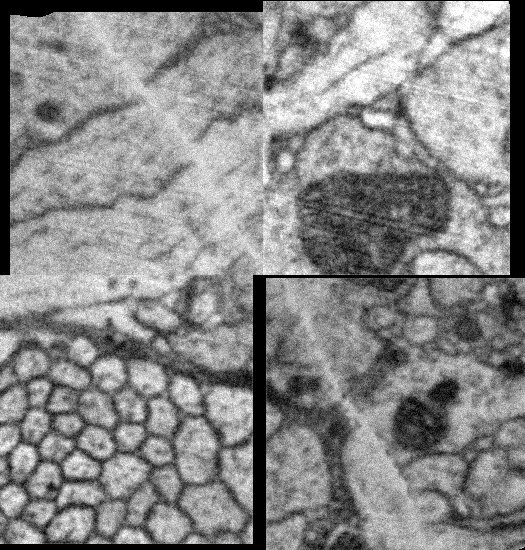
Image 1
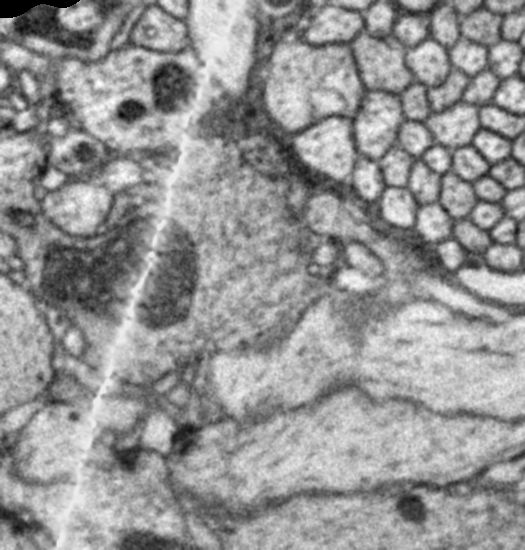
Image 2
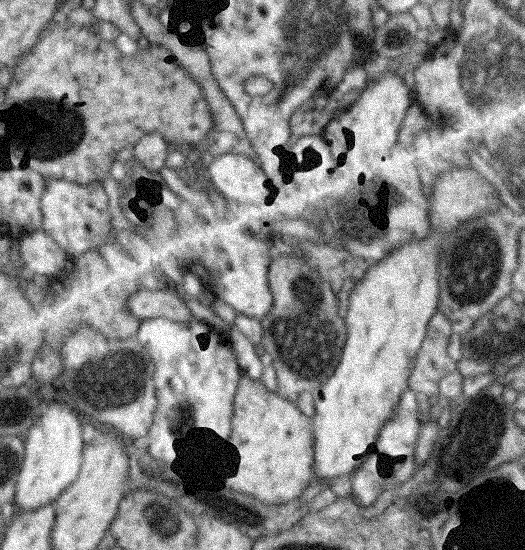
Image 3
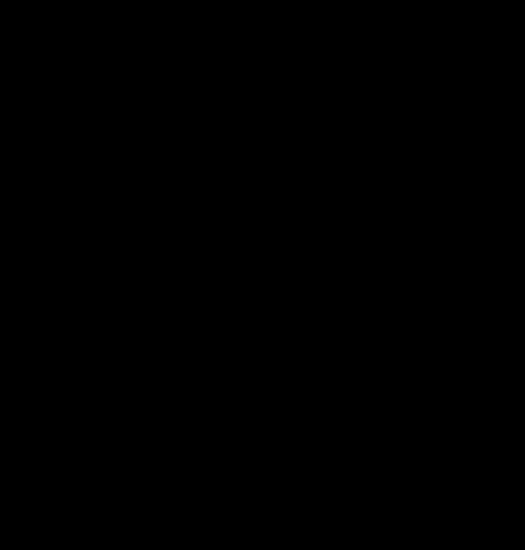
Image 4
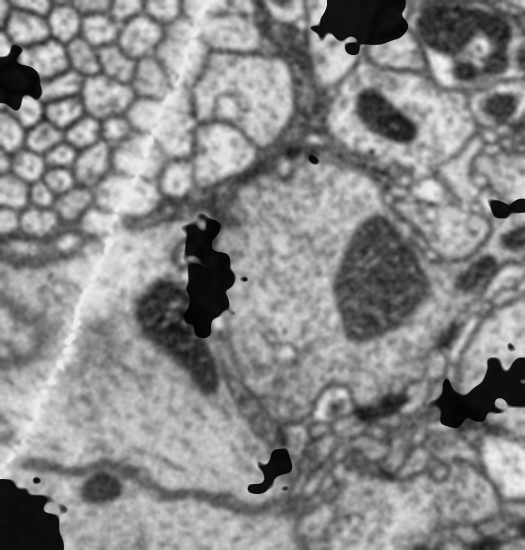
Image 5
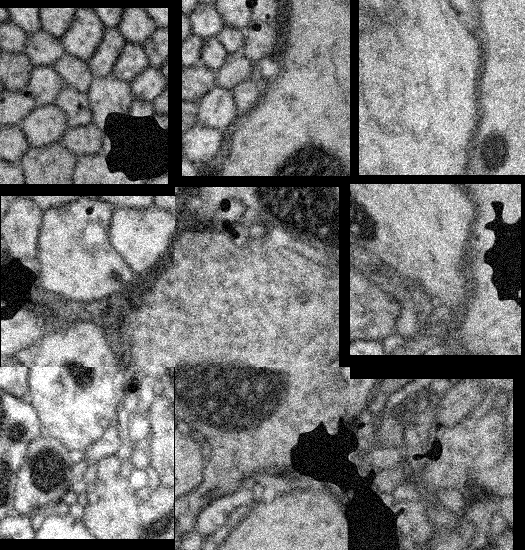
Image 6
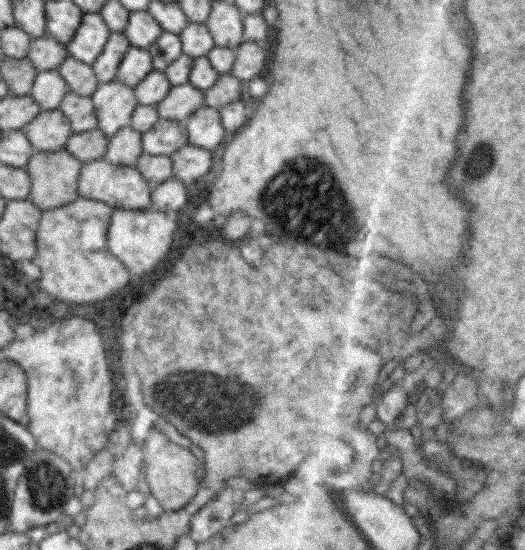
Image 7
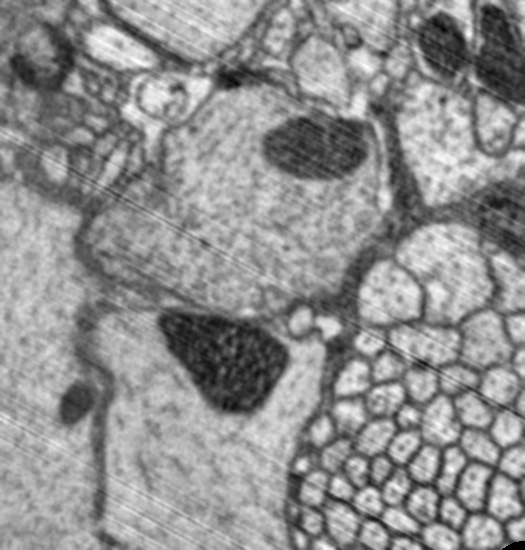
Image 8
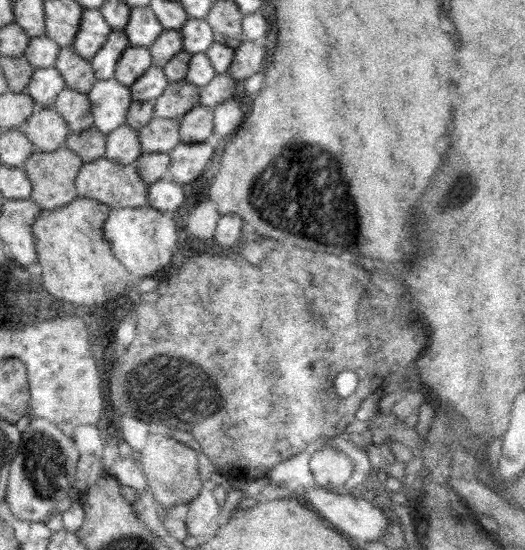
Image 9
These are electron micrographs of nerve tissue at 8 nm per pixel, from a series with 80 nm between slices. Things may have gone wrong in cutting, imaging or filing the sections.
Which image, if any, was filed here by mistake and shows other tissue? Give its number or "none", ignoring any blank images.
3

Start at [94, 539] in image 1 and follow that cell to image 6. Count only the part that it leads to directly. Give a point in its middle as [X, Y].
[42, 49]

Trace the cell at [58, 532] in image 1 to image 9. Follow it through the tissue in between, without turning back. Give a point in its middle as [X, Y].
[94, 33]

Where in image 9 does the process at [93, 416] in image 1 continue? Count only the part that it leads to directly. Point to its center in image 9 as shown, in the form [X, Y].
[179, 98]

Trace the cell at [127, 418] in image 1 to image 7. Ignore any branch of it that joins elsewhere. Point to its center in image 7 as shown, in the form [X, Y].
[168, 136]

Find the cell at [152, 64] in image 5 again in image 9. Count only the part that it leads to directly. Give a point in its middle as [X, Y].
[90, 145]

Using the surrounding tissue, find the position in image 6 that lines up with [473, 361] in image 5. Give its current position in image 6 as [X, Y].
[305, 500]

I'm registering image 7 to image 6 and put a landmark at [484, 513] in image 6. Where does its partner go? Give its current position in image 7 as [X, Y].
[499, 492]

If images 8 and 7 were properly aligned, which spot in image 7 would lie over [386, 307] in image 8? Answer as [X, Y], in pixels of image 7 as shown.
[144, 232]

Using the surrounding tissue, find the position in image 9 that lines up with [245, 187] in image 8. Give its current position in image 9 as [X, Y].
[265, 365]

